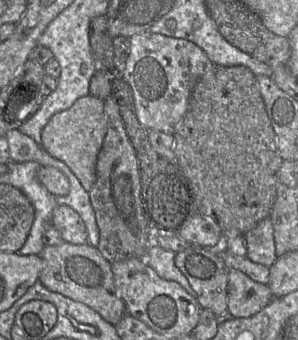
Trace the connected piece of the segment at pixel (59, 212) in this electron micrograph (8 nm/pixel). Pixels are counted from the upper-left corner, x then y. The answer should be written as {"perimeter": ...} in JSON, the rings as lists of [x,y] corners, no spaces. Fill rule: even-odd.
{"perimeter":[[[58,205],[52,213],[52,225],[67,243],[81,245],[88,241],[88,232],[80,215],[68,205]]]}

